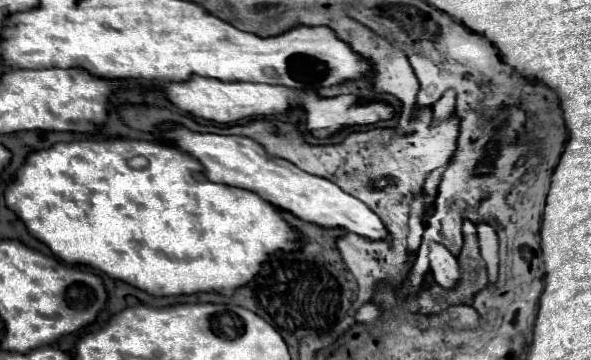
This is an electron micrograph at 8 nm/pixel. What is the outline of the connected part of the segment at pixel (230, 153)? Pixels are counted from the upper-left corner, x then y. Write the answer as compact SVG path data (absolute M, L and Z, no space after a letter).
M166 126L164 136L174 142L180 150L198 158L204 166L204 174L196 174L198 180L212 180L232 188L242 188L258 194L266 202L274 204L280 210L292 212L294 216L302 218L304 222L318 224L322 228L342 228L346 232L358 234L366 240L378 242L386 240L388 230L382 220L358 198L342 192L334 182L312 176L288 160L268 156L264 148L246 138L246 136L218 136L218 134L198 134L186 128Z

